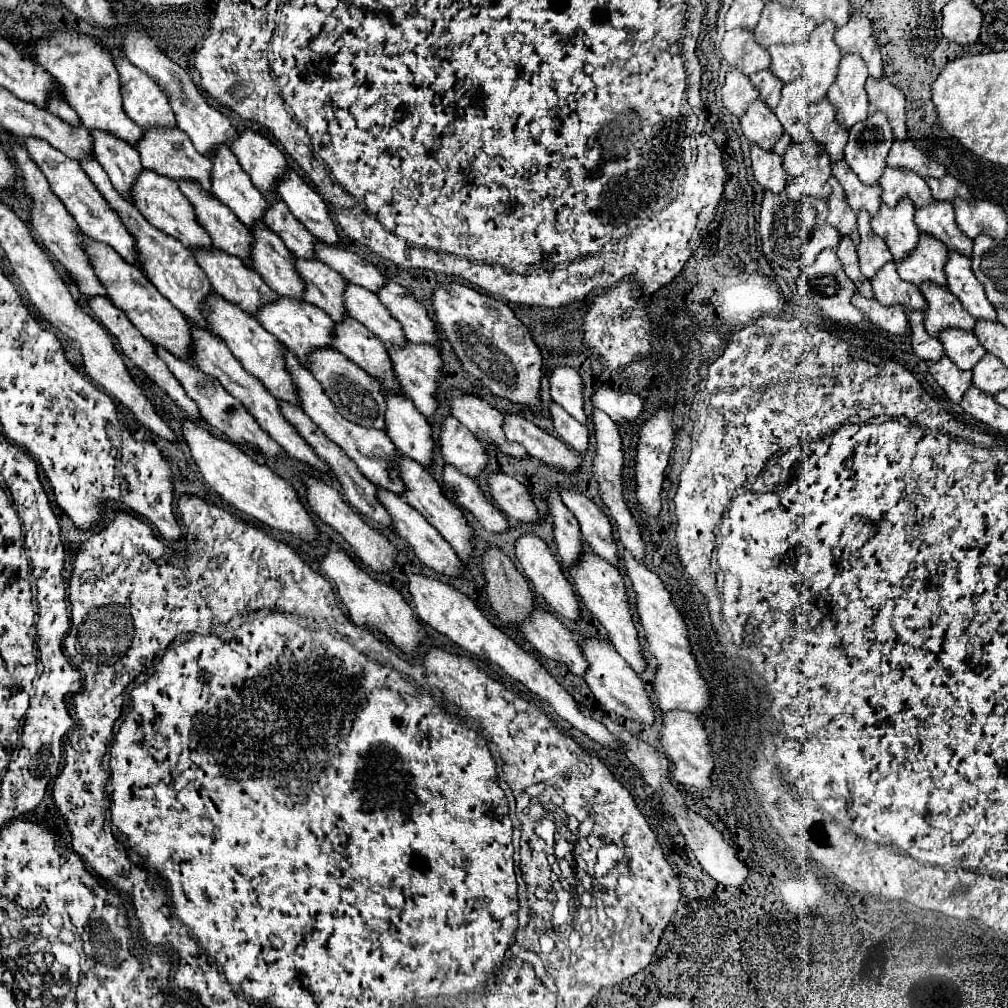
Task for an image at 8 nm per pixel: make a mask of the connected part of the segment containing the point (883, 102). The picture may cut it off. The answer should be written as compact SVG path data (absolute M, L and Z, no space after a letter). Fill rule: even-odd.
M885 78L881 80L867 80L867 96L869 96L869 106L873 110L885 112L887 122L893 128L895 140L903 142L907 138L907 128L905 128L905 96L889 84Z

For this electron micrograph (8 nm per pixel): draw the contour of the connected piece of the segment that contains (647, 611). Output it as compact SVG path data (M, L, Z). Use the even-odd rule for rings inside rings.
M625 550L623 554L625 562L625 576L631 580L633 590L637 594L637 614L639 622L645 630L645 640L649 644L649 652L653 658L657 658L659 666L653 676L651 690L657 698L657 706L663 710L687 710L687 712L701 712L709 704L709 686L707 682L699 676L697 662L691 654L689 640L687 640L687 628L677 612L677 608L671 604L671 596L665 590L663 582L659 580L657 574L647 570L641 562L637 562L631 552Z

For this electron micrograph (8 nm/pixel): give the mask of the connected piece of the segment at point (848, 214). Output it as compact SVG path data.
M831 176L829 182L831 186L831 196L829 196L829 222L843 234L843 236L851 236L853 244L859 246L859 234L857 234L857 216L851 210L851 206L847 204L845 192L841 188L841 184Z

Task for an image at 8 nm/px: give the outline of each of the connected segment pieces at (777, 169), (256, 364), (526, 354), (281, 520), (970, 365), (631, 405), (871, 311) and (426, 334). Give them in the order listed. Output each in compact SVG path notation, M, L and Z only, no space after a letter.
M751 146L751 168L753 178L763 190L781 194L785 188L785 172L781 168L781 156L775 152L765 152L763 148Z
M217 292L215 296L211 296L211 304L207 304L207 312L211 312L211 332L215 332L227 342L229 350L243 364L243 368L255 378L259 378L275 398L287 400L291 404L299 404L291 376L285 370L281 342L275 340L275 336L267 332L253 316L247 316L247 312L235 308L235 304L227 304L227 300L223 300L223 296L219 296Z
M437 282L437 288L431 294L435 322L445 334L445 340L451 344L457 358L463 362L463 370L479 378L495 396L507 398L517 404L529 406L535 414L539 414L539 386L541 386L541 352L531 340L529 330L515 318L513 310L493 296L483 296L475 288L461 282Z
M181 420L181 426L183 426L183 438L185 438L187 446L191 448L191 456L197 462L203 478L231 506L257 518L259 522L265 522L271 528L287 530L287 532L299 536L301 540L311 542L315 538L317 530L313 526L313 520L307 514L307 510L303 508L303 504L299 502L297 492L293 490L293 486L289 482L279 478L269 466L257 464L251 456L247 456L235 444L231 444L223 438L217 438L215 434L197 426L195 422Z
M951 328L947 332L941 332L939 340L945 346L945 354L955 362L959 370L973 370L975 364L987 354L973 332Z
M599 384L593 390L591 402L595 408L601 408L603 412L607 412L615 422L635 420L643 408L643 402L637 394L621 392L621 390L607 386L607 384Z
M861 294L853 296L853 306L859 308L877 328L881 328L889 334L905 334L909 328L907 312L903 306L885 308L877 300L867 300Z
M387 278L387 284L379 288L377 298L383 302L383 306L387 306L391 314L395 314L395 320L401 324L409 342L417 344L425 340L437 340L435 328L431 318L427 316L427 310L403 286Z

